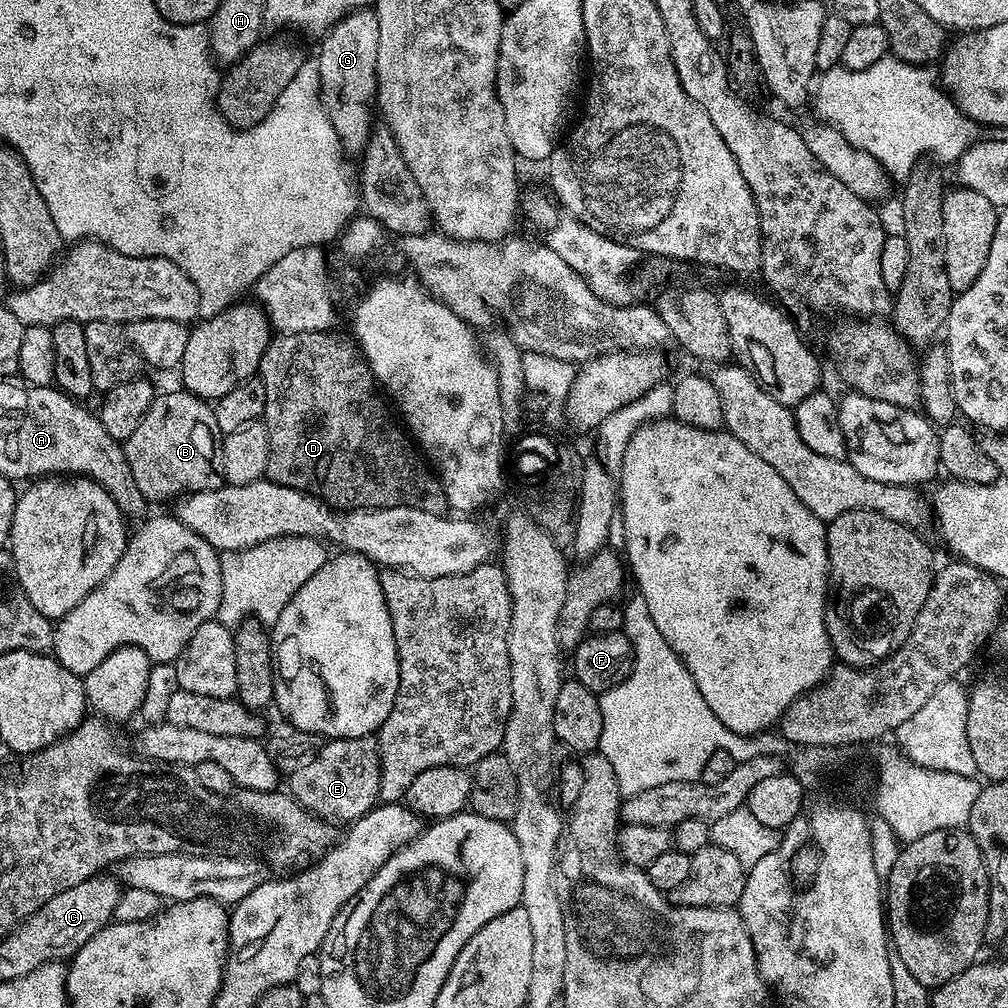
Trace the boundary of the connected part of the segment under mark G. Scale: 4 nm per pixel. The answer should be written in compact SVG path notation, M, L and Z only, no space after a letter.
M375 7L359 8L346 14L319 41L320 53L314 56L320 75L320 99L332 117L340 144L349 157L364 151L374 127L376 67L378 66L378 18Z

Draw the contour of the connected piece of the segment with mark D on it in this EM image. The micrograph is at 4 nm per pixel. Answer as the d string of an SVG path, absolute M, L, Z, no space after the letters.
M331 331L290 334L289 336L280 334L268 343L266 354L262 354L258 378L264 383L264 389L266 390L266 402L264 403L262 423L268 428L269 432L267 479L282 485L283 488L293 488L299 492L307 492L309 496L316 496L337 510L410 506L418 510L426 510L427 512L443 513L445 509L448 508L448 499L444 493L444 487L440 485L439 479L430 471L429 465L425 463L421 453L414 447L409 433L398 423L393 409L389 407L385 397L378 391L377 382L372 376L371 370L368 368L368 363L365 362L363 356L361 356L359 347L357 347L351 339L348 339L349 341L339 340L338 337L332 335L333 333Z

